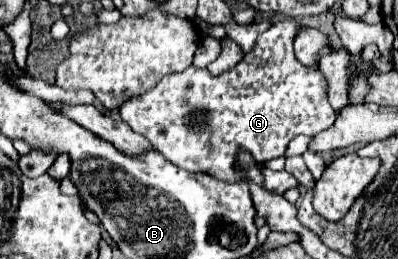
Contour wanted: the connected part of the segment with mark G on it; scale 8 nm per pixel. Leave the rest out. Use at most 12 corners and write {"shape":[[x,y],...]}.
{"shape":[[272,24],[220,76],[194,66],[120,106],[178,168],[244,178],[336,120]]}

